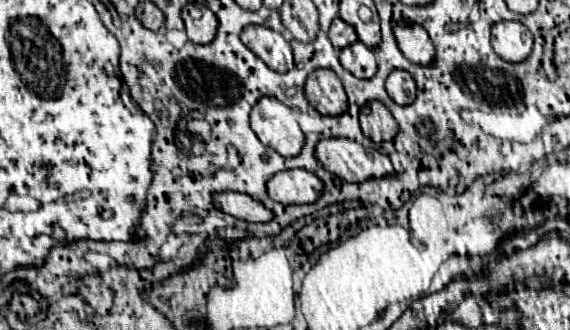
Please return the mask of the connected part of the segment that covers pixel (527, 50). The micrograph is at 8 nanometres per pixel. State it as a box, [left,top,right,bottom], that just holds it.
[491,22,533,62]

